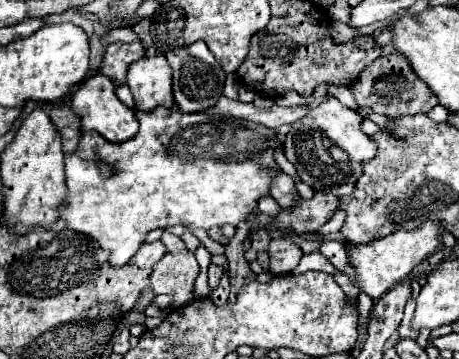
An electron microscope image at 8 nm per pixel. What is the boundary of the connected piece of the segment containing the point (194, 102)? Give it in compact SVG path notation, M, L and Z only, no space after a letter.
M198 40L190 46L168 50L166 58L168 58L168 64L174 72L174 84L172 84L172 88L174 88L174 108L188 114L188 112L206 110L206 108L216 104L216 98L222 94L226 74L224 74L224 70L220 68L214 54L208 50L208 46L204 42Z

